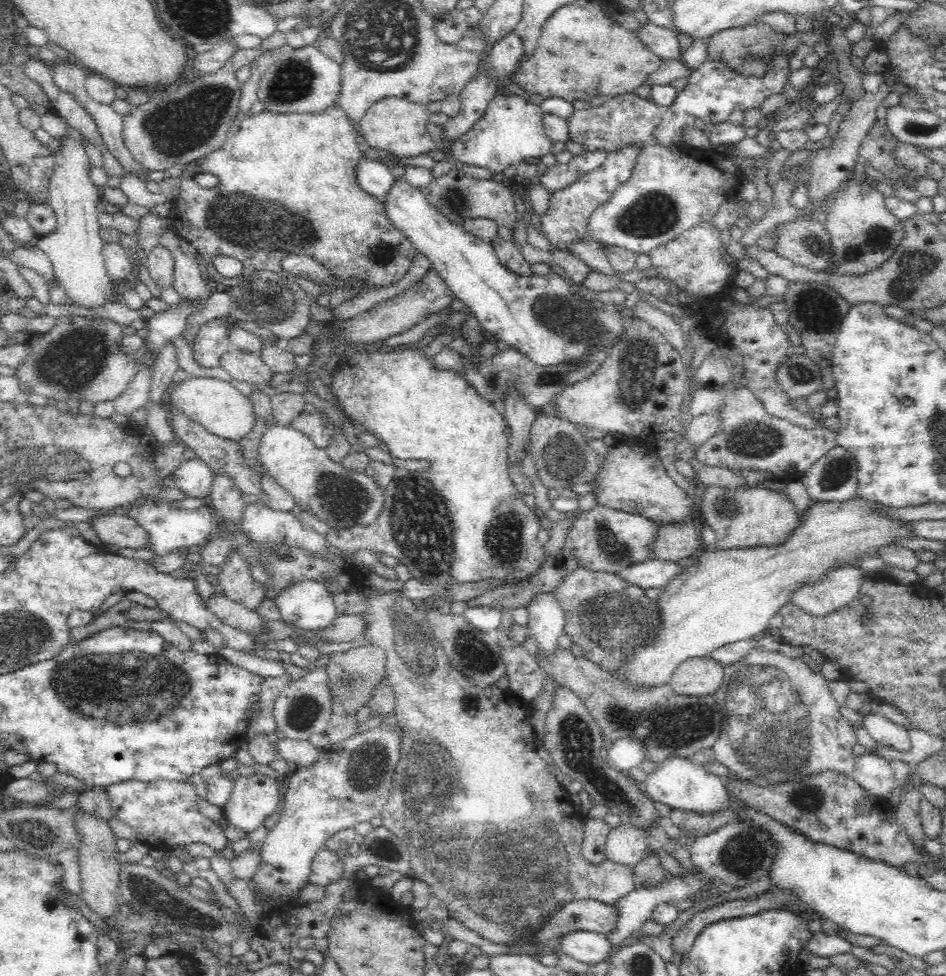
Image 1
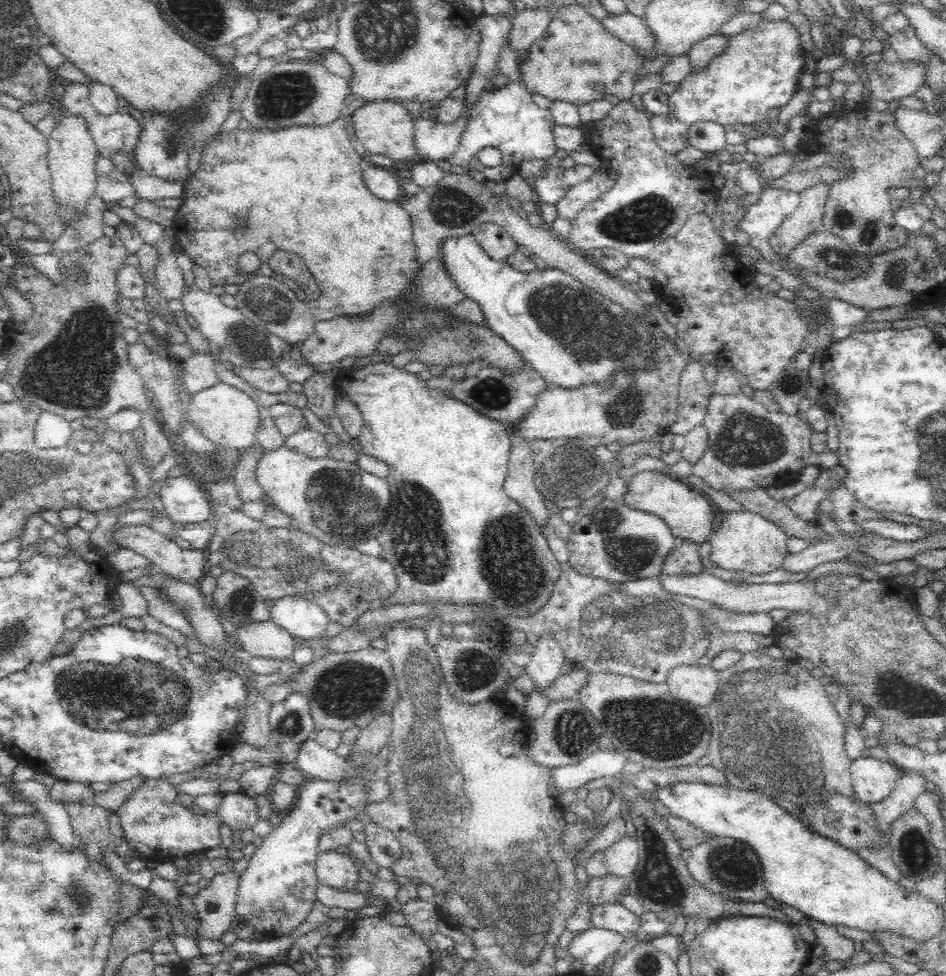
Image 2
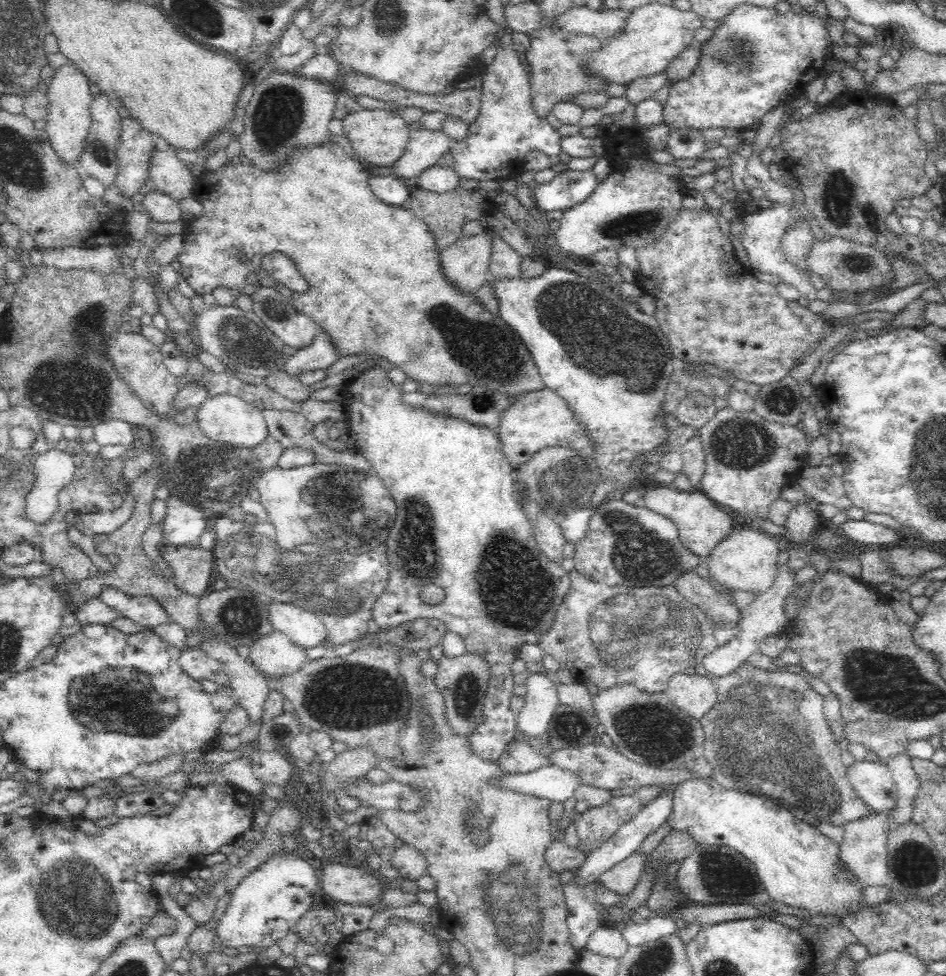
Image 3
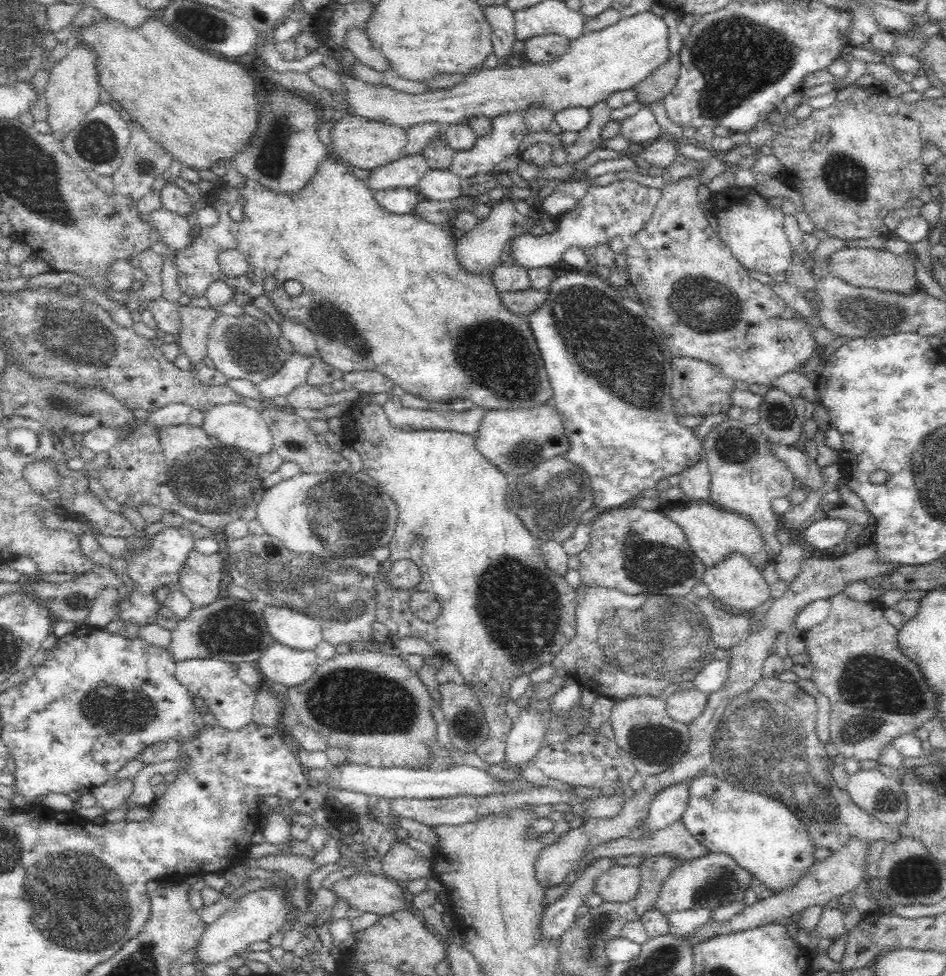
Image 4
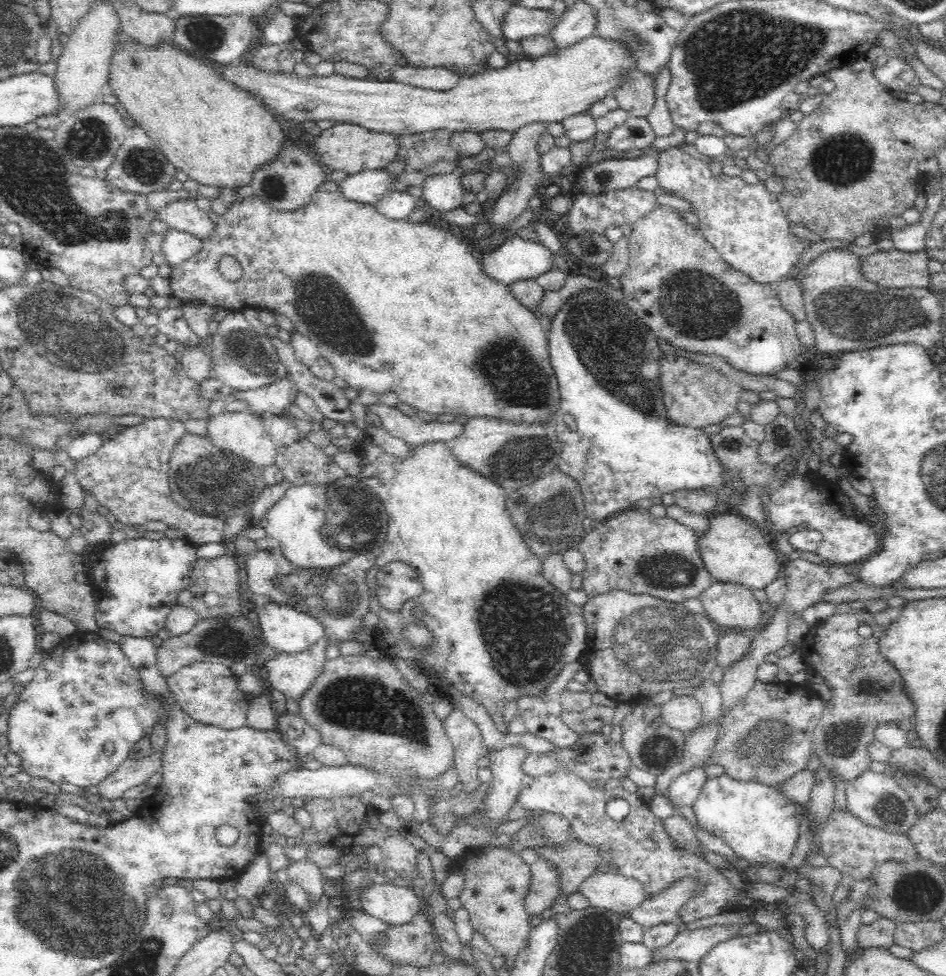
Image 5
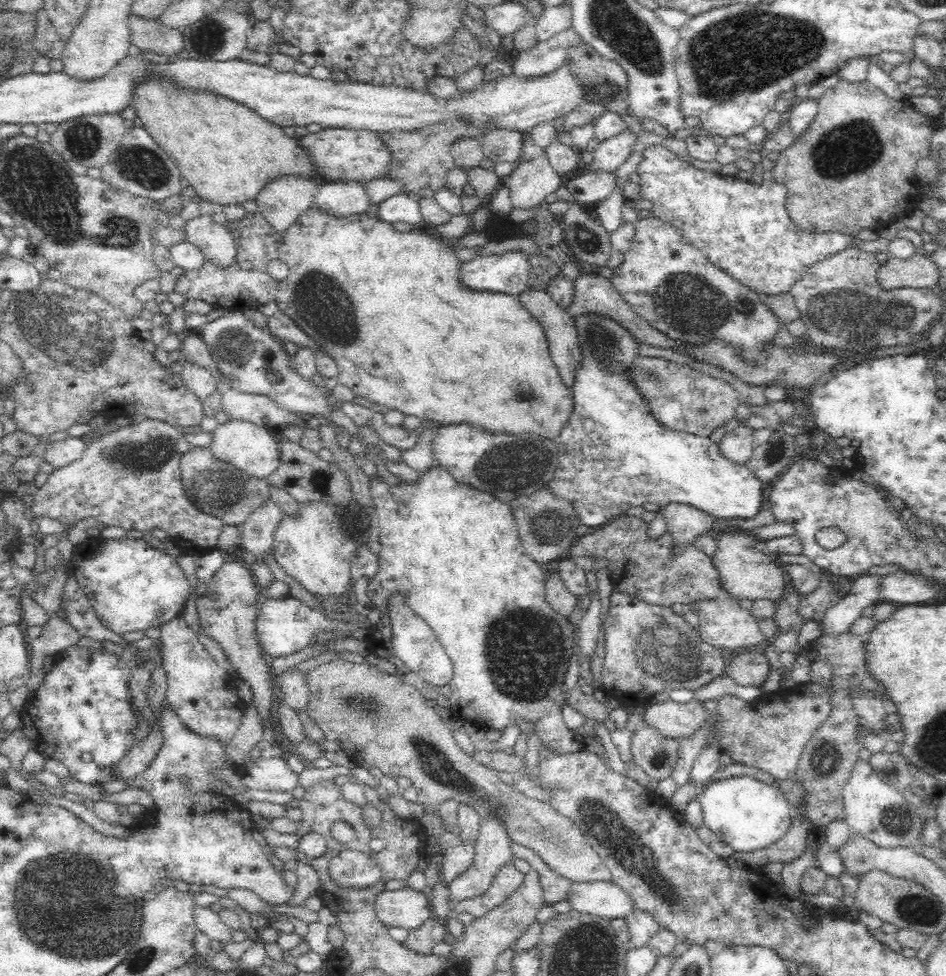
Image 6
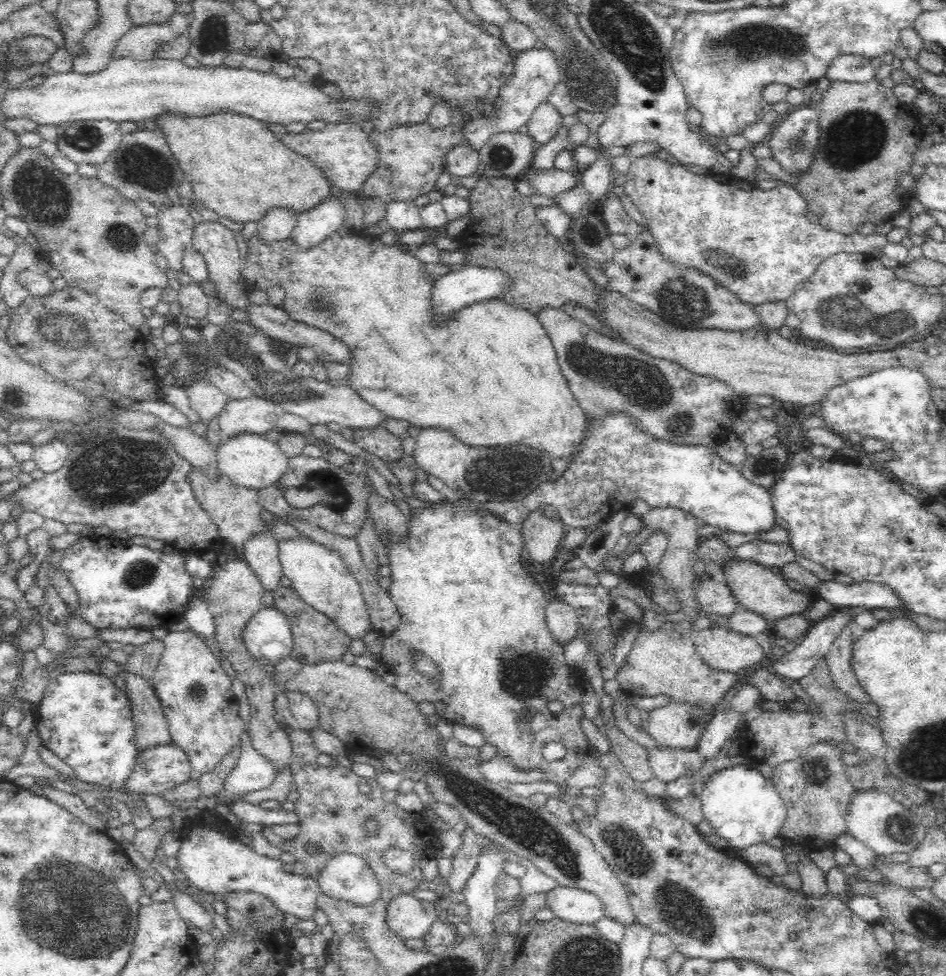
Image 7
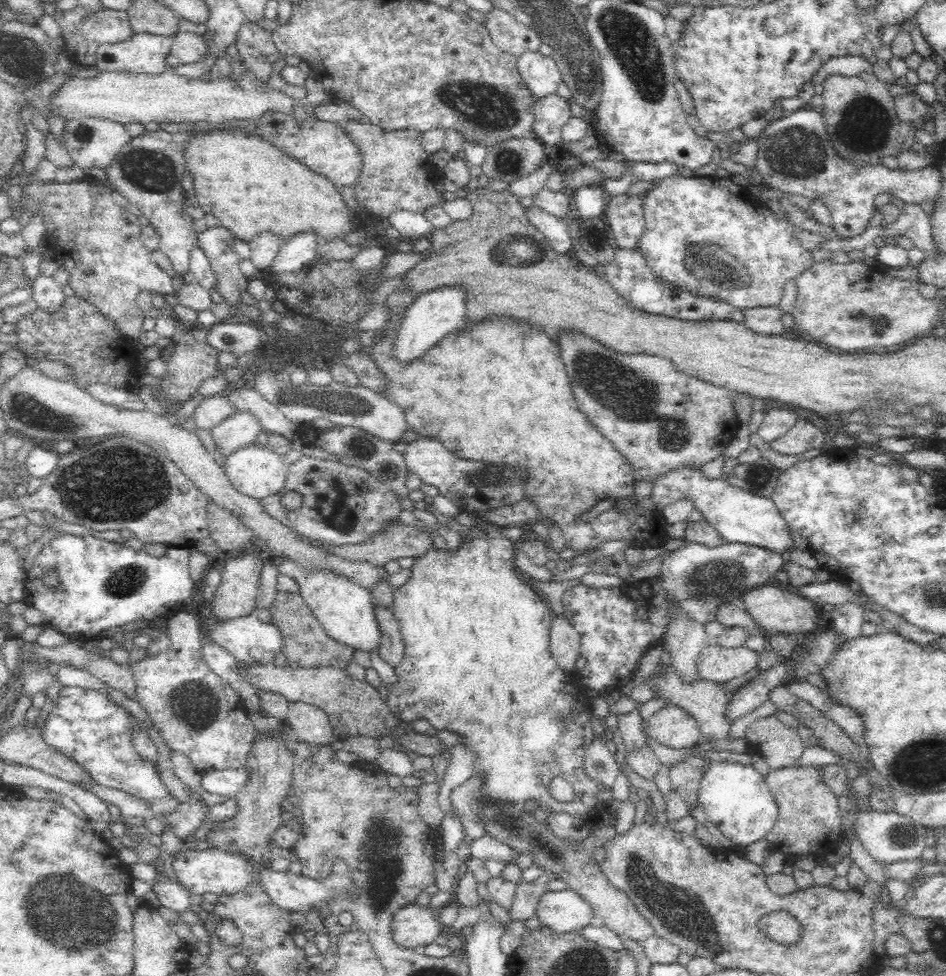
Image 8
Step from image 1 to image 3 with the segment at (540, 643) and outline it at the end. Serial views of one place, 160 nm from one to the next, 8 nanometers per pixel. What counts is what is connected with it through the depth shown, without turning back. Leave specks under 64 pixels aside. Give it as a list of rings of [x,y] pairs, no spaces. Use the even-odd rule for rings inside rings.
[[[548,671],[532,672],[525,679],[523,695],[525,696],[525,704],[520,712],[517,713],[517,729],[524,736],[536,737],[538,734],[546,734],[546,728],[550,722],[550,718],[556,707],[559,705],[557,695],[557,680],[547,675]]]

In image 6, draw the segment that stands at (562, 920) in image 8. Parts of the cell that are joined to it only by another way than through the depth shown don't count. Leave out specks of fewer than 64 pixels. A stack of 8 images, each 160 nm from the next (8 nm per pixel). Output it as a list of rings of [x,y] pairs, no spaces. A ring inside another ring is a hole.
[[[572,883],[566,902],[570,904],[570,911],[606,919],[625,917],[633,910],[626,893],[614,883]]]

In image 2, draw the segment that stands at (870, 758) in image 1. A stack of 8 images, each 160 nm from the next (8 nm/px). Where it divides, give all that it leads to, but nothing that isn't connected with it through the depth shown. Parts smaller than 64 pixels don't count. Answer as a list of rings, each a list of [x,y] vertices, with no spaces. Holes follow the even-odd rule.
[[[858,758],[851,765],[851,780],[855,797],[862,803],[885,800],[899,780],[890,763],[876,758]]]

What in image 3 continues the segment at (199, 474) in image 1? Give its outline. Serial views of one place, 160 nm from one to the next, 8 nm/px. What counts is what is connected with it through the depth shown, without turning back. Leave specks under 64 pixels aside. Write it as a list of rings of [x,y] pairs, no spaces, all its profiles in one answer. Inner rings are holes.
[[[171,494],[166,498],[163,539],[167,547],[184,547],[198,541],[210,526],[210,515],[192,502]]]

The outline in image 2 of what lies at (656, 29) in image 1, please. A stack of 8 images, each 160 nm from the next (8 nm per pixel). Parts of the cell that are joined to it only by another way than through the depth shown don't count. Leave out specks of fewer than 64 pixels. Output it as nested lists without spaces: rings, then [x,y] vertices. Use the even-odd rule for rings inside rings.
[[[627,12],[610,15],[600,21],[610,34],[639,50],[650,49],[655,44],[655,36],[643,22],[643,17]]]

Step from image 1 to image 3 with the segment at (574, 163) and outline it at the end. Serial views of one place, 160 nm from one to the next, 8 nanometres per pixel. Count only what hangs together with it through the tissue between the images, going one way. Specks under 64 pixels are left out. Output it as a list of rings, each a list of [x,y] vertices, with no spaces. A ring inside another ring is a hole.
[[[566,169],[555,173],[549,182],[538,183],[534,198],[542,212],[542,219],[559,215],[565,208],[572,208],[586,200],[597,184],[596,175],[590,169]]]

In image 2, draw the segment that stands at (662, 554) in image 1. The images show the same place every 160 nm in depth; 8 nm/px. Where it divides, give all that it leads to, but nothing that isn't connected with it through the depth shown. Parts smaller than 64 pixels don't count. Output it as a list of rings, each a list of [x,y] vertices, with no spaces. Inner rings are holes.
[[[682,539],[669,553],[662,566],[663,572],[672,576],[680,574],[704,573],[701,556],[699,555],[699,544],[690,540]]]

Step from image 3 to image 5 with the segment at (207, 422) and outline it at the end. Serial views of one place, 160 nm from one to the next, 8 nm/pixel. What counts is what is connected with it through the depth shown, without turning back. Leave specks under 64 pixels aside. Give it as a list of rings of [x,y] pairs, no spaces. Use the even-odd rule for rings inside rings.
[[[222,412],[208,419],[207,434],[210,442],[240,459],[253,462],[258,468],[272,466],[276,462],[277,448],[262,425],[261,419],[246,412]]]

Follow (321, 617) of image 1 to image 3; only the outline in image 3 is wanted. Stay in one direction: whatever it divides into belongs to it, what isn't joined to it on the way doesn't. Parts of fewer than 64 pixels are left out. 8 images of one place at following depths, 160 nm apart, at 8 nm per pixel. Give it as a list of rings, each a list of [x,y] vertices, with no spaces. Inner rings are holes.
[[[274,600],[267,605],[269,621],[275,630],[282,632],[299,647],[318,646],[327,636],[325,625],[314,612],[304,610],[298,604]]]

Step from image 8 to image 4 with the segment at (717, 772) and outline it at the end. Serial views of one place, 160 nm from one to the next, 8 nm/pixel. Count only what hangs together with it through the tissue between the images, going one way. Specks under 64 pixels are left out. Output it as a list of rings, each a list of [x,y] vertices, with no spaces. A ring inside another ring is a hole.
[[[705,773],[690,779],[688,807],[682,814],[680,822],[685,824],[688,833],[702,843],[709,852],[724,852],[751,873],[759,883],[759,888],[767,889],[774,894],[794,888],[806,871],[816,862],[818,847],[810,841],[810,833],[804,824],[785,806],[774,797],[762,795],[748,788],[741,789],[728,785],[715,775]]]

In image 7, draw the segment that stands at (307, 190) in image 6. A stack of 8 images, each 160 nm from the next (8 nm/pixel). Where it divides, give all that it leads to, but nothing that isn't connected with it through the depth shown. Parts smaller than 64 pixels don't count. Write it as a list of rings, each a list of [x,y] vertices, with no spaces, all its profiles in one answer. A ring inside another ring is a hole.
[[[274,208],[266,215],[265,219],[257,222],[257,231],[254,235],[266,246],[284,242],[284,240],[291,238],[296,219],[297,217],[291,212]]]

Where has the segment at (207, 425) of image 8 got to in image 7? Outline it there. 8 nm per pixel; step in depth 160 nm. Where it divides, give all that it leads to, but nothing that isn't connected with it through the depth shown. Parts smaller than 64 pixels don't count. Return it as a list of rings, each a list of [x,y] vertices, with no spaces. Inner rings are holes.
[[[204,376],[184,385],[184,388],[190,407],[202,424],[208,424],[212,419],[216,419],[227,406],[227,396]]]

